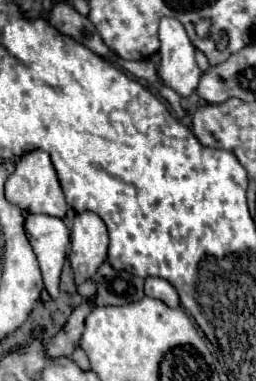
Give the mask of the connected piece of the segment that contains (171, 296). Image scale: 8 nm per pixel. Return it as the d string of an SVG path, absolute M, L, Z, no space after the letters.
M147 277L145 279L145 289L147 289L147 297L159 299L171 309L179 307L179 295L169 281L165 281L161 277Z

